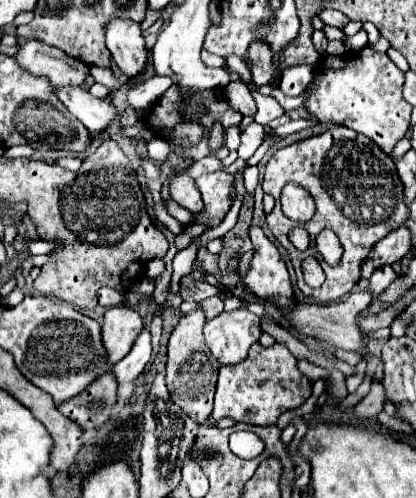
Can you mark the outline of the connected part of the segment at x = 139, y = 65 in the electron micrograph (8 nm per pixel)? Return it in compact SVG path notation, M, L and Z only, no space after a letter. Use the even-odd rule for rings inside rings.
M112 19L104 27L106 47L112 53L116 65L128 75L134 77L144 69L146 63L146 45L142 29L130 19Z

